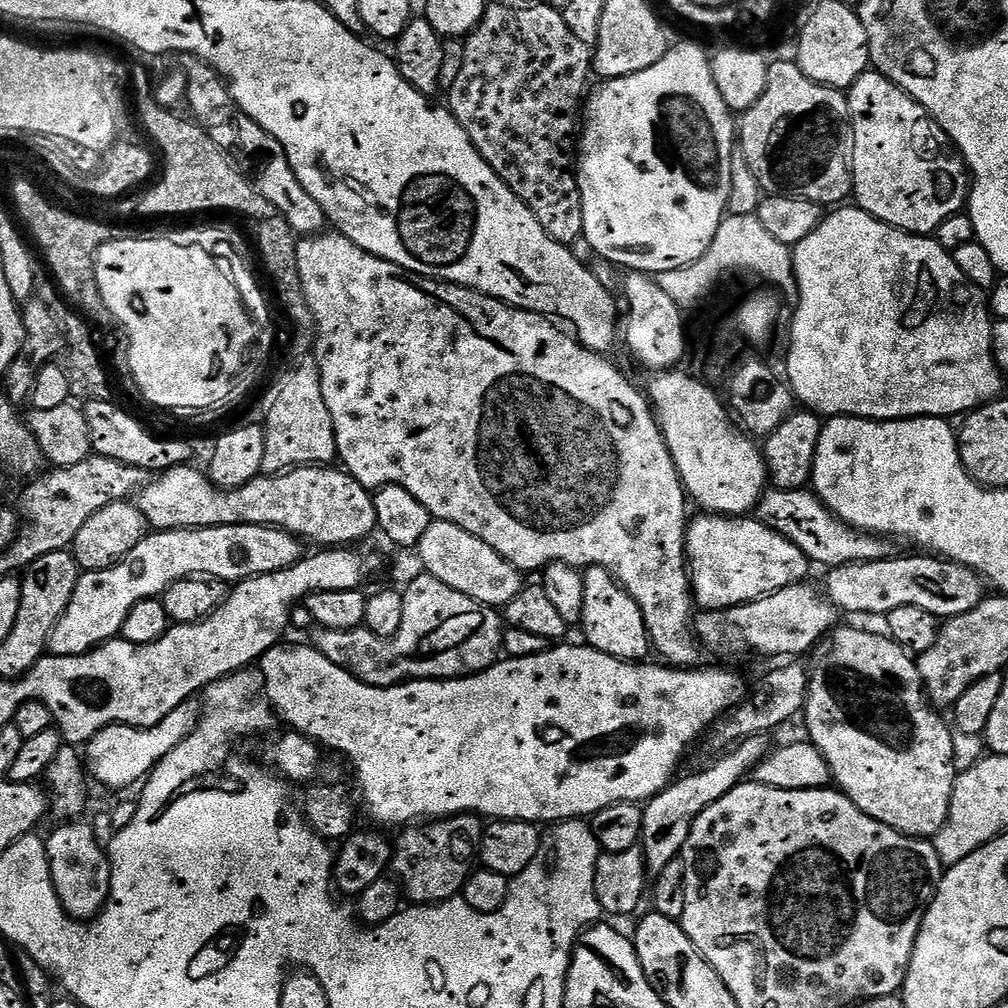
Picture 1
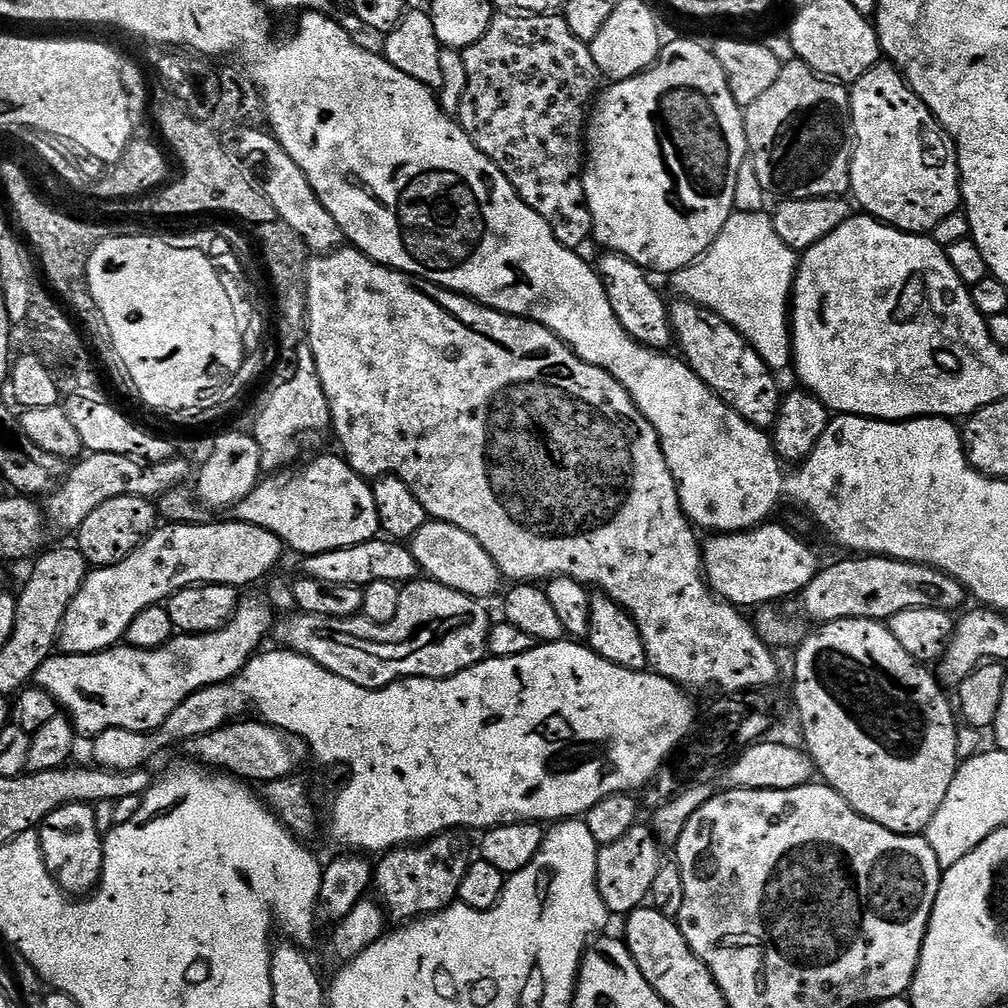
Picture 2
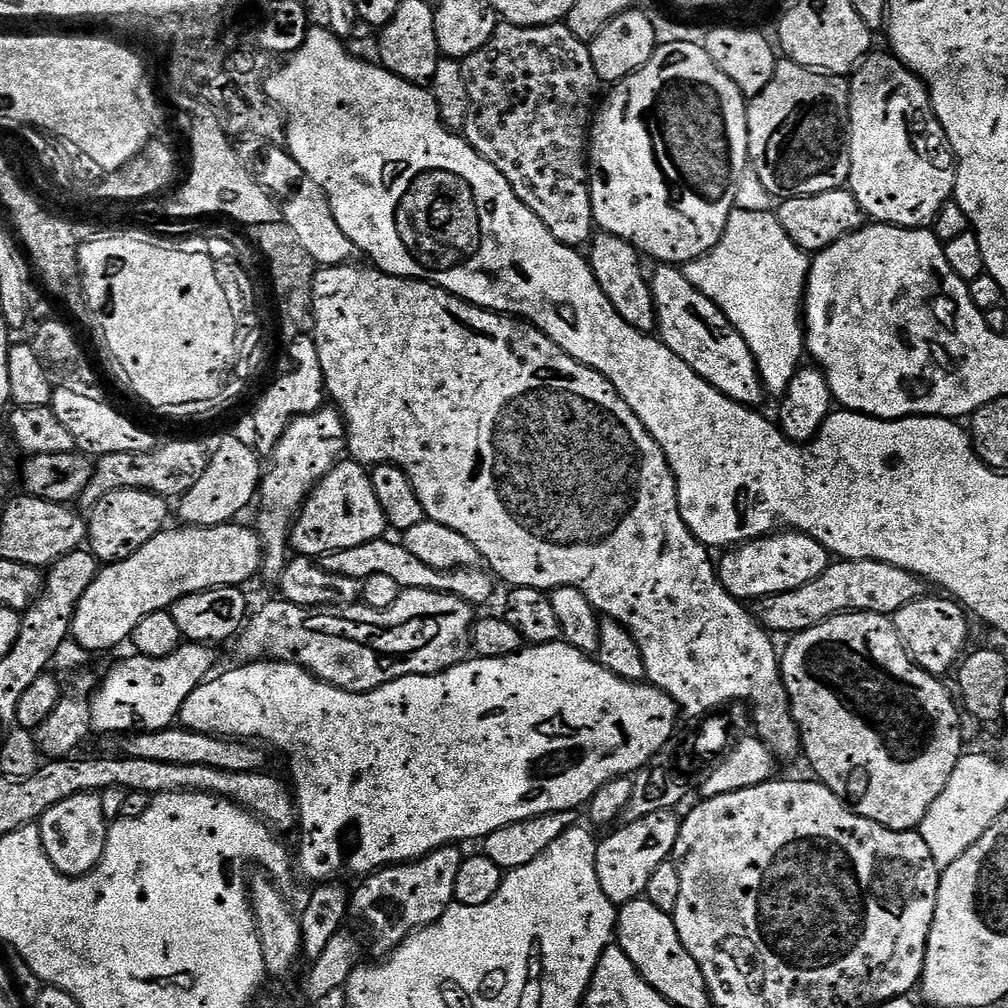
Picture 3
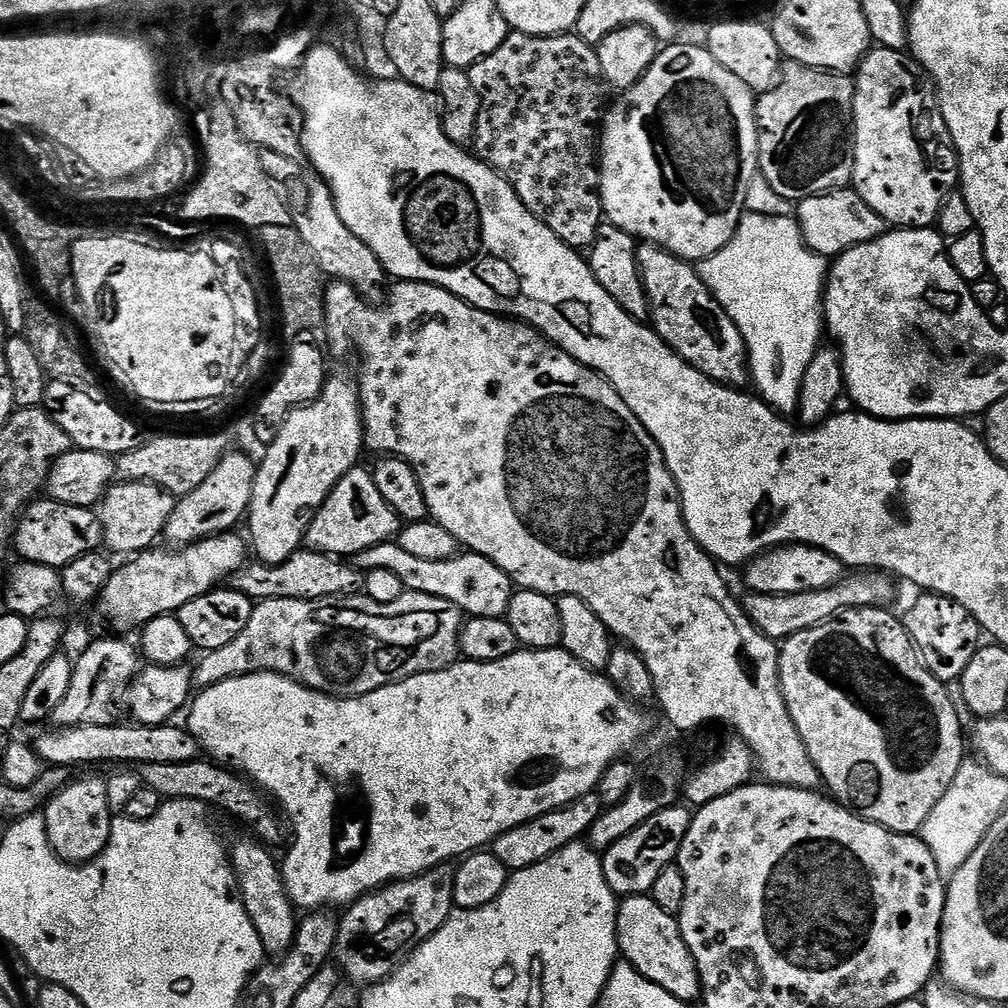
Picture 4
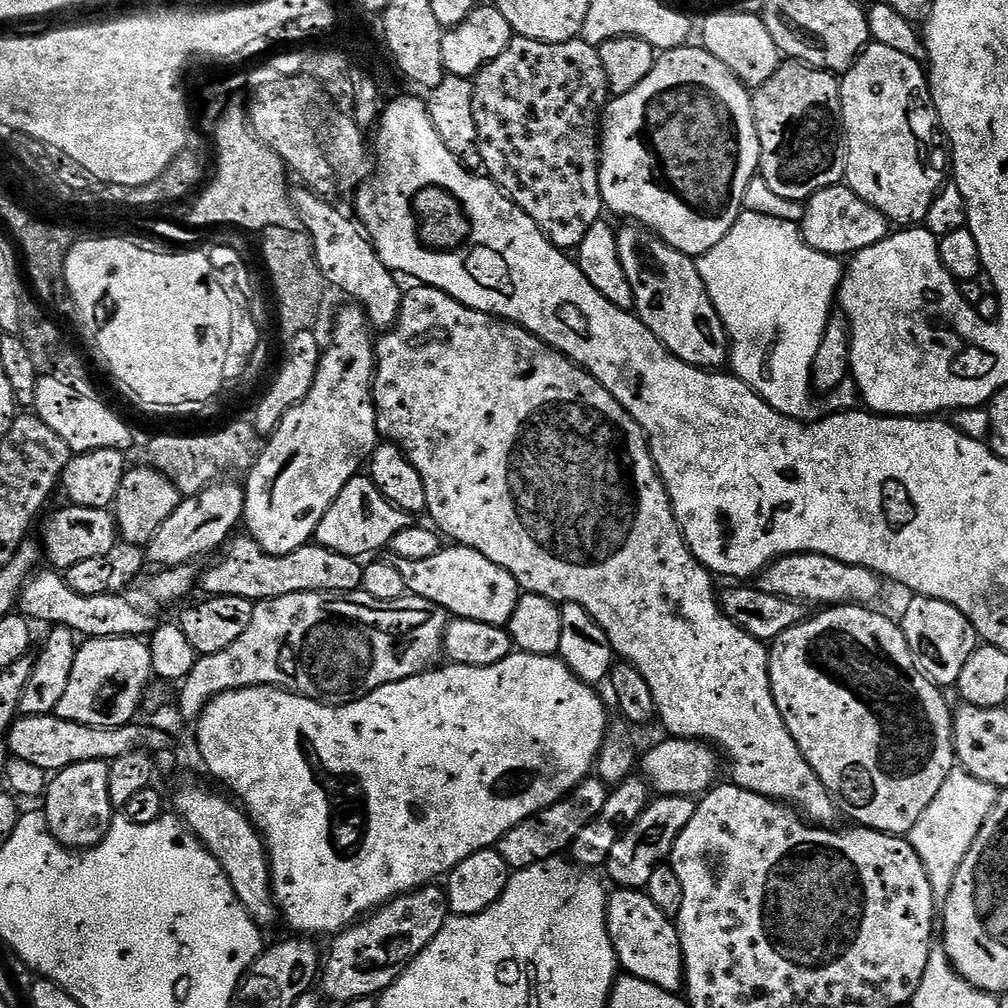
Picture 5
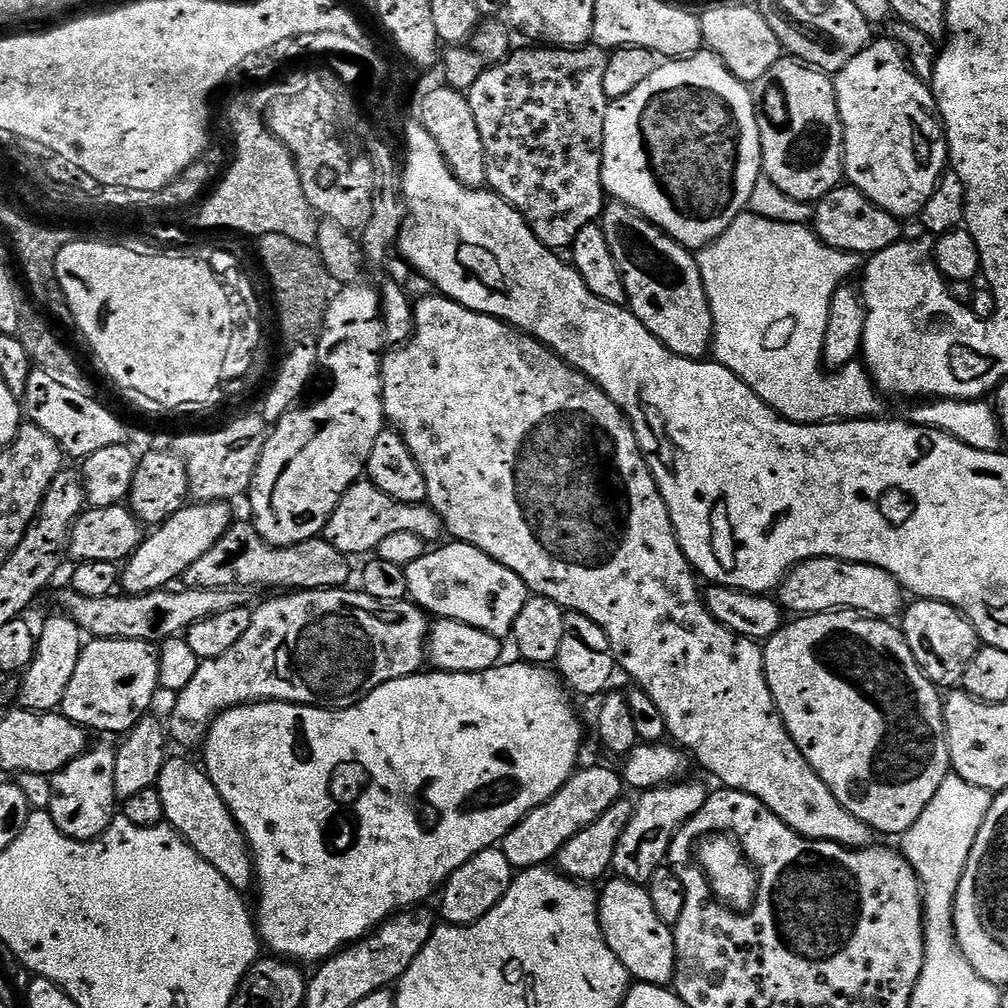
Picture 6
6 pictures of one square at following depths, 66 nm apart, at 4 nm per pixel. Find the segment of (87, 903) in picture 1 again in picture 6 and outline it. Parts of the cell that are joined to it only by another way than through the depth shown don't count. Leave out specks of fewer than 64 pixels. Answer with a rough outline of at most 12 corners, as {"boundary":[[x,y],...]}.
{"boundary":[[100,744],[52,775],[47,811],[75,840],[118,815],[116,748]]}

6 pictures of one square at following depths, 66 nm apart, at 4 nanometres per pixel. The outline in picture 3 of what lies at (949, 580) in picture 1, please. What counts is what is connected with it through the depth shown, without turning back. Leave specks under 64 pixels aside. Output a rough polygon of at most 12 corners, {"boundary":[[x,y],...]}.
{"boundary":[[837,559],[814,582],[755,601],[769,633],[843,612],[891,617],[925,581],[877,560]]}

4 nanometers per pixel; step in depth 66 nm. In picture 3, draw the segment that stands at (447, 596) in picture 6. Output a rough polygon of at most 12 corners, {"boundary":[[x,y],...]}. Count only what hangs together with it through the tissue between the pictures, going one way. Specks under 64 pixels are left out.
{"boundary":[[371,540],[323,557],[361,582],[386,574],[401,590],[445,592],[473,606],[497,584],[477,566],[439,572],[403,543]]}

